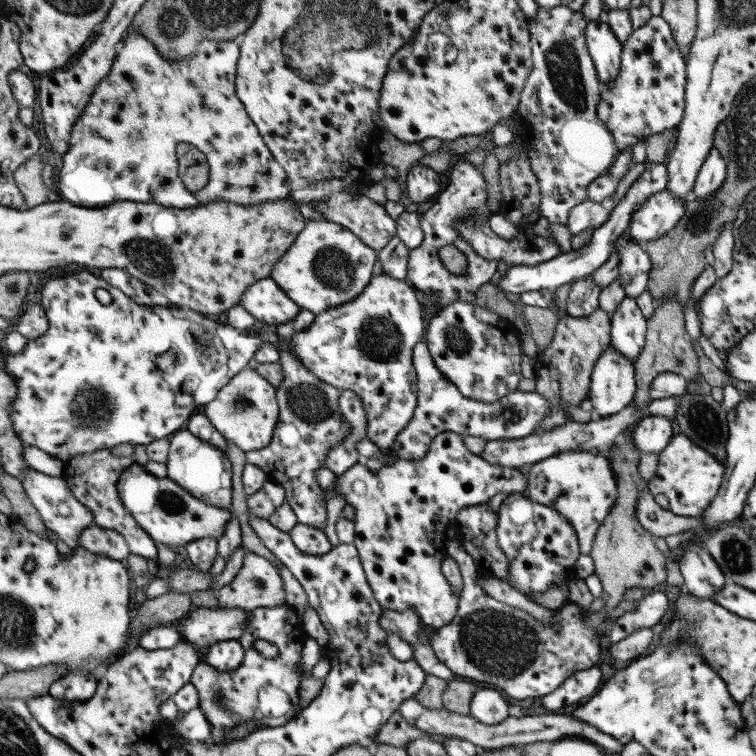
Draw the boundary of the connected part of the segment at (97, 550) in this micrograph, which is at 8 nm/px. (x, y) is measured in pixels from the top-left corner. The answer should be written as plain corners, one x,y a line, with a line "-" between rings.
94,524
80,532
78,543
85,550
112,560
122,561
130,554
122,534
119,534
117,530
102,528

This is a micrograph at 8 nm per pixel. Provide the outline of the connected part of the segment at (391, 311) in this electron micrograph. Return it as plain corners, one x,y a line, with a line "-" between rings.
381,273
371,278
364,292
336,308
328,308
315,315
311,328
292,335
289,350
297,356
316,378
340,391
351,390
361,400
364,409
367,438
382,453
388,453
395,445
395,438
408,426
417,405
417,372
413,365
413,348
424,336
422,306
416,299
415,289
407,280
396,280

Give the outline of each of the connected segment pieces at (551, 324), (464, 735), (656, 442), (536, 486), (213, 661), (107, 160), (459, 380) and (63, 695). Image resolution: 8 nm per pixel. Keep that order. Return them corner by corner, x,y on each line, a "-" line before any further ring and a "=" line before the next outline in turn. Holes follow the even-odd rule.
528,305
523,308
523,314
526,318
527,332
531,333
536,344
544,349
553,341
560,314
553,312
553,308
=
413,697
407,698
399,706
401,717
410,725
423,730
424,732
442,735
447,737
458,737
472,744
484,748
502,748
510,744
532,744
533,742
558,741
564,738
583,738
590,743
594,743
605,749
610,754
623,751
623,744
615,737
594,728
594,725
588,724
583,720
574,718
570,715
552,713
550,715
529,715
524,713
521,717
509,716
506,720
498,724
487,725
478,722
470,715
462,715
450,712
445,708
440,710
430,710
422,706
=
644,416
636,426
633,430
633,443
639,450
639,456
646,453
659,454
674,435
672,420
665,416
=
569,450
532,464
532,471
527,474
524,491
532,500
553,508
567,518
578,537
582,557
588,557
598,528
602,526
602,521
614,506
617,482
609,459
602,452
=
228,639
215,642
203,652
202,664
220,671
230,673
242,665
245,650
239,639
=
137,30
125,35
122,44
118,48
116,57
114,58
111,70
105,79
103,79
92,96
87,100
84,112
80,114
74,130
72,130
70,146
63,154
63,164
60,173
56,176
56,187
63,200
71,202
73,205
86,208
98,208
109,205
116,201
134,201
134,202
156,202
162,204
166,208
192,208
197,205
208,204
208,202
231,202
232,204
239,204
240,206
251,206
251,204
262,204
263,202
272,202
278,199
288,199
291,197
289,180
287,179
286,171
282,165
274,158
271,150
266,146
258,128
252,123
248,117
244,106
241,105
241,100
236,96
236,65
240,59
240,46
239,40
234,41
216,41
216,40
202,40
198,45
198,49
190,59
182,61
170,62
162,59
156,47
150,43
147,38
144,38
-
180,142
188,142
198,146
206,158
210,160
210,182
198,191
190,191
184,188
184,184
178,178
178,160
176,160
176,146
=
457,300
448,304
446,308
439,309
431,318
426,330
426,344
430,356
434,359
436,368
452,383
458,387
462,396
480,402
491,403
500,397
516,391
522,375
522,336
514,323
502,318
487,308
482,308
475,301
462,302
=
70,674
51,684
49,695
67,701
88,700
97,689
97,680
86,674

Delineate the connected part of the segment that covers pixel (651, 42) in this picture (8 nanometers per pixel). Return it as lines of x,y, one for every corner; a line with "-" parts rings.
654,14
644,26
633,29
622,47
618,80
601,86
598,117
613,134
619,153
643,138
675,129
685,110
686,66
670,25

